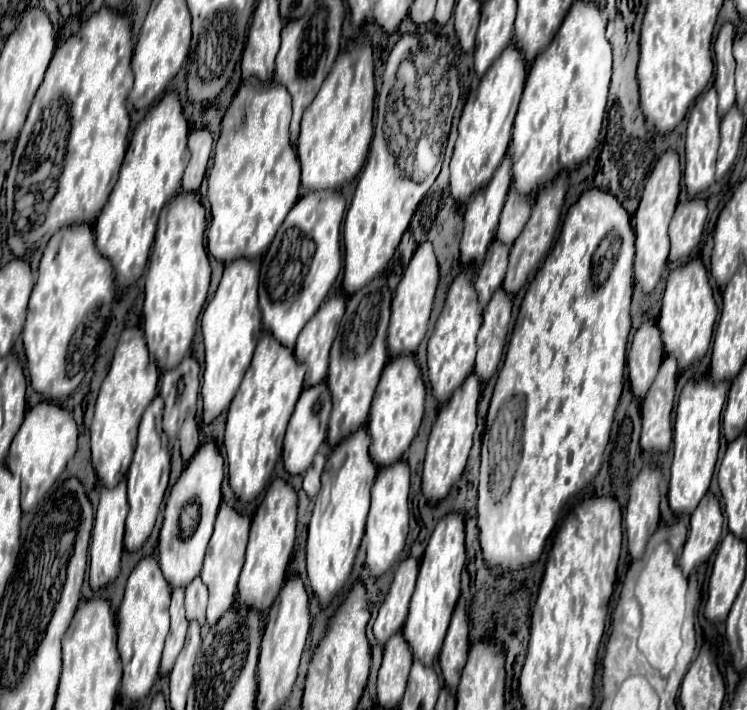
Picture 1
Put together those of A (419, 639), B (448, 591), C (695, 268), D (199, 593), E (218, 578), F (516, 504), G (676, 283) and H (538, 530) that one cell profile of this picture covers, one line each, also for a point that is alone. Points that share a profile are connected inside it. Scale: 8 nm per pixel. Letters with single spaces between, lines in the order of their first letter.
A B
C G
D
E
F H

